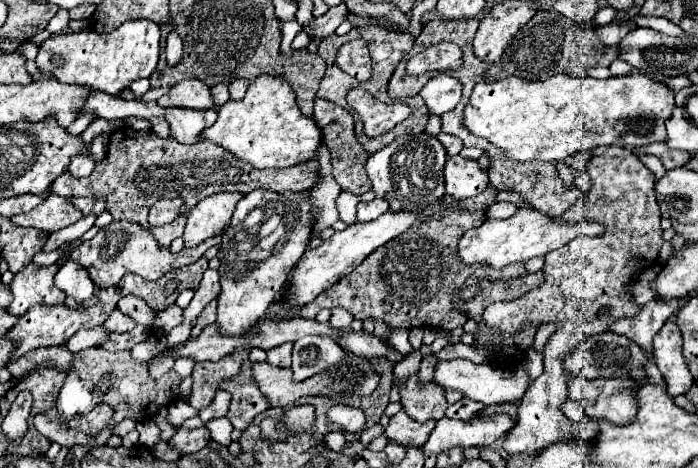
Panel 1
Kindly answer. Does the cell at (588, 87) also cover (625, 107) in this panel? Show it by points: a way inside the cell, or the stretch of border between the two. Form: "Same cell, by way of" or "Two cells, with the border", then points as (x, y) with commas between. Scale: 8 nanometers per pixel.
Same cell, by way of (606, 94)

